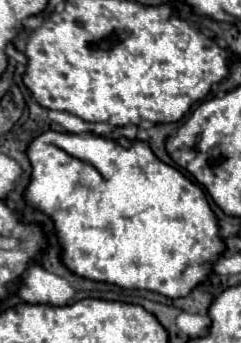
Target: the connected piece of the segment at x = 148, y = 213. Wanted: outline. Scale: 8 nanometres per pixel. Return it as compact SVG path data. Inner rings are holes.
M47 130L47 132L39 134L27 146L27 158L31 162L31 180L29 180L27 192L23 194L23 200L29 206L41 210L43 214L47 214L53 220L57 242L63 248L61 260L63 260L65 268L69 268L73 274L77 274L81 278L95 280L95 282L117 284L121 288L153 290L153 292L159 292L159 294L169 296L169 298L181 298L181 296L187 296L197 284L201 284L207 278L207 274L211 272L211 266L217 260L217 256L221 256L225 252L225 244L223 244L223 240L217 234L217 218L215 218L213 210L209 208L203 190L195 182L191 182L185 174L181 174L177 168L161 162L151 152L151 148L149 148L147 142L133 140L133 144L129 148L123 148L117 140L111 140L111 138L105 138L105 136L97 136L97 134L91 134L91 132L69 134L69 132L53 132L53 130Z

